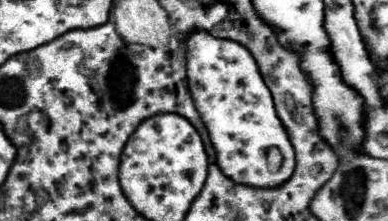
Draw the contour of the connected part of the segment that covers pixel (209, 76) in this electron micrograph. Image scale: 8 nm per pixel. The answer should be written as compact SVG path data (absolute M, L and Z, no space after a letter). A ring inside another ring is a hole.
M206 31L192 33L186 39L186 47L192 97L200 109L202 121L208 125L222 173L234 183L250 187L276 187L284 183L294 171L294 149L276 117L270 91L254 57L240 43L214 39ZM272 149L282 155L282 163L278 167L270 167Z

